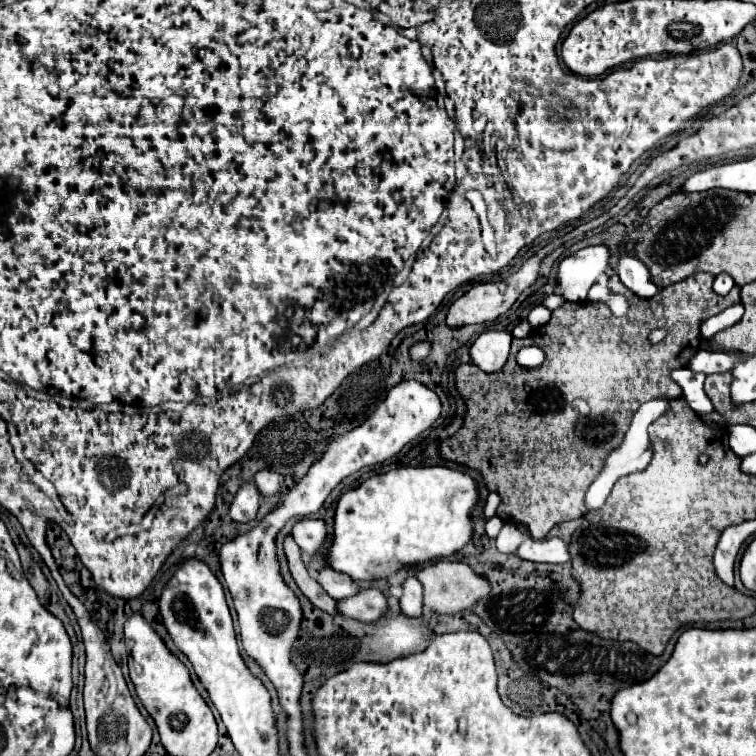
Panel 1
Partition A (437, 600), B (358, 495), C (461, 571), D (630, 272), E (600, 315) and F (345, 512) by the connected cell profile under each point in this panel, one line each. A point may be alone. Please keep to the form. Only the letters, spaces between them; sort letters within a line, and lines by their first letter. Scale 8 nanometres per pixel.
A C
B F
D
E

